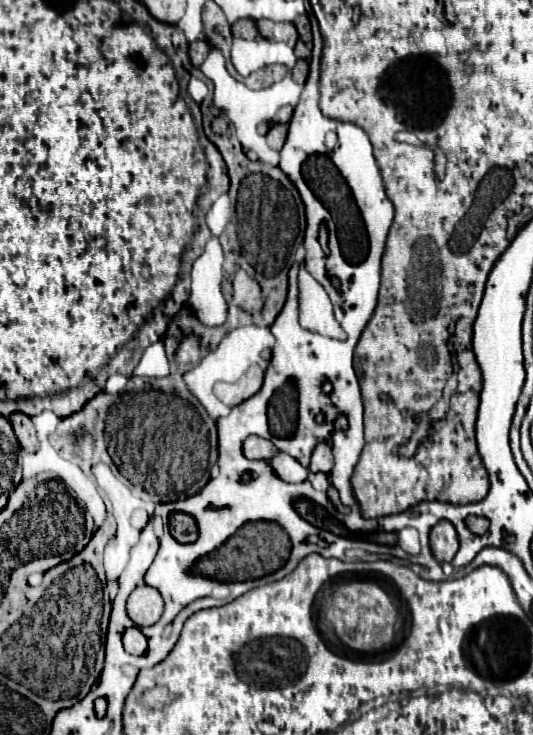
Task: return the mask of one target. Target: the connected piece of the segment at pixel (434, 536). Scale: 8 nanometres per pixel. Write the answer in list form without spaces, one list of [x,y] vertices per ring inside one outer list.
[[[440,520],[430,532],[432,554],[438,562],[452,562],[458,552],[458,534],[448,520]]]

